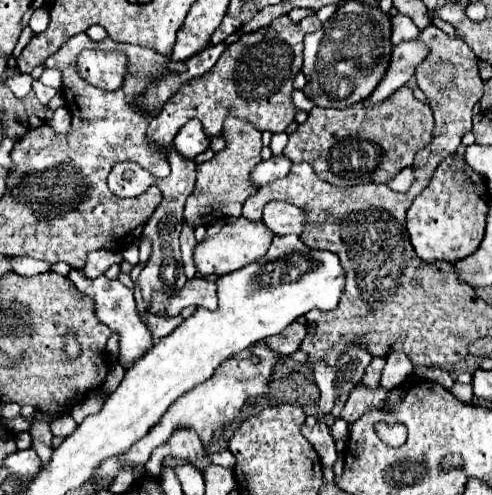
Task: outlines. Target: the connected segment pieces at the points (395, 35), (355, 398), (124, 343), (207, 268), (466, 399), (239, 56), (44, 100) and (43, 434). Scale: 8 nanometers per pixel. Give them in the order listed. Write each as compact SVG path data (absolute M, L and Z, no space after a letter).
M406 15L394 17L394 25L392 25L392 43L394 45L414 39L414 37L418 37L418 33L420 33L420 29L414 29L410 17L406 17Z
M356 385L348 397L348 401L344 403L342 411L340 411L340 417L348 423L354 423L358 421L366 411L370 411L372 407L374 409L380 409L380 405L384 403L384 397L388 397L388 391L382 391L380 387L376 391L370 391L366 389L364 385Z
M70 269L68 277L78 287L78 291L82 291L84 295L88 295L96 301L98 319L104 321L114 333L120 335L120 363L122 365L132 365L138 357L142 357L152 347L152 335L146 329L146 325L140 321L140 315L138 315L136 303L134 303L134 295L126 285L122 285L118 279L112 281L104 275L96 277L96 279L88 279L88 277L84 277L82 271L76 271L76 269Z
M238 217L222 227L222 231L214 237L206 237L202 243L194 249L194 263L200 275L224 275L230 271L236 271L240 267L246 267L248 263L264 257L272 243L274 233L264 225L264 221L250 221L246 217Z
M454 383L454 387L452 387L452 395L456 397L456 399L460 399L462 403L472 403L472 397L474 397L474 393L472 393L472 387L470 385L462 385L462 383Z
M282 15L268 27L242 35L224 49L218 63L208 73L184 83L164 109L160 109L148 125L146 137L150 145L164 149L188 119L200 119L208 137L220 135L228 113L252 123L256 129L268 129L272 133L284 131L294 121L296 113L290 93L294 91L294 77L302 67L302 39L306 33L318 31L320 27L322 23L318 17L292 23L288 15Z
M34 81L34 83L32 83L32 89L34 89L34 93L36 93L36 97L38 97L38 101L40 101L42 105L48 105L48 101L58 93L54 87L46 87L46 85L42 85L40 81Z
M36 419L30 429L28 429L30 437L32 437L32 449L38 453L38 457L42 459L42 463L48 463L48 457L52 455L52 431L50 431L50 423L44 419Z

